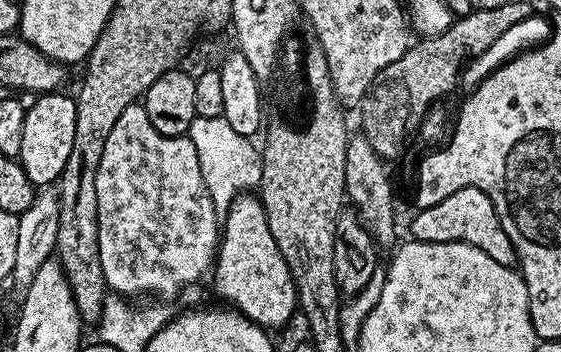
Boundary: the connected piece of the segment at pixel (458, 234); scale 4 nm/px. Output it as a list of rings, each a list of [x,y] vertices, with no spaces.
[[[464,187],[451,193],[451,197],[439,201],[439,205],[420,208],[416,213],[418,215],[414,217],[408,233],[412,238],[428,243],[475,245],[479,249],[483,249],[483,253],[487,253],[487,257],[499,261],[499,265],[512,268],[518,266],[515,245],[511,245],[511,237],[507,237],[507,233],[495,213],[495,205],[491,201],[491,197],[487,197],[487,193],[483,193],[483,189]]]

